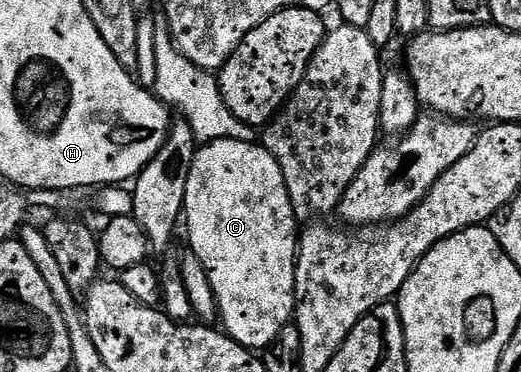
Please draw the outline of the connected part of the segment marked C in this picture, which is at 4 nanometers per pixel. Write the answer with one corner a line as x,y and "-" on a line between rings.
235,142
204,144
198,149
197,164
200,169
231,169
223,173
203,172
199,176
200,169
191,168
191,183
185,186
183,216
187,236
191,239
190,251
205,266
215,301
219,303
222,331
232,336
242,348
266,350
279,339
297,312
297,244
294,239
291,241
297,217
285,186
285,174
276,170
279,167
277,158
267,156
265,162
268,165
251,164
251,156
247,153
250,151
239,151
240,145

